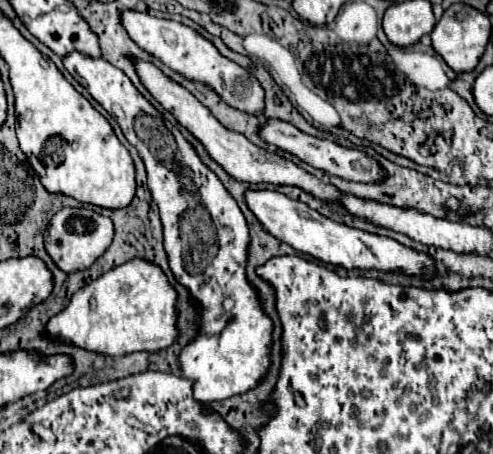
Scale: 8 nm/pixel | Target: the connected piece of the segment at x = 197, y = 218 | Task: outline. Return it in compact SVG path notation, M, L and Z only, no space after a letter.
M77 50L63 56L63 66L67 72L117 120L123 136L133 144L145 162L149 190L153 202L159 206L163 222L163 246L167 252L169 268L181 286L189 290L189 298L197 310L199 328L193 340L181 348L177 362L181 376L193 382L193 398L197 402L225 400L235 394L243 394L257 386L269 368L269 346L271 346L271 320L263 314L255 290L245 278L245 246L249 242L249 230L245 216L241 214L237 202L223 188L213 170L209 170L195 154L193 146L183 138L183 134L163 118L131 84L131 80L103 58L91 58Z

